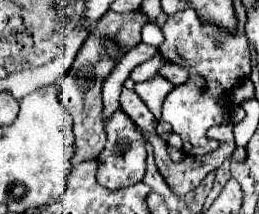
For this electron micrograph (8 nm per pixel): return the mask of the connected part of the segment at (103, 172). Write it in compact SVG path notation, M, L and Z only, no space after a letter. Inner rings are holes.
M117 110L111 118L107 118L105 132L107 132L107 144L97 158L97 180L101 182L101 186L115 190L143 180L147 154L145 154L145 136L141 134L141 130L137 130L137 124L129 122L127 114Z

